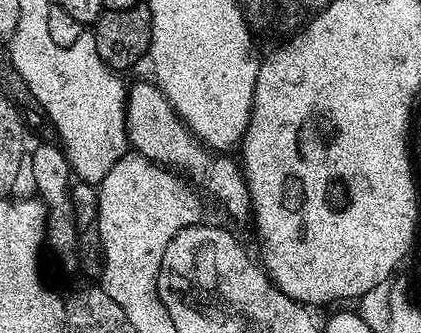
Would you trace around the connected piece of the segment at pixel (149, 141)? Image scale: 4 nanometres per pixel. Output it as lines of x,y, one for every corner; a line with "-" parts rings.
130,83
127,88
125,129
129,135
130,145
142,156
157,164
180,170
194,185
202,184
215,199
225,203
226,210
235,219
241,220
244,216
246,219
251,212
249,189
245,187
238,161
234,157
232,160
232,155
229,154
211,154
210,149
206,148
193,135
192,130
177,117
177,111
173,109
171,102
167,102
167,98
156,83
148,83

